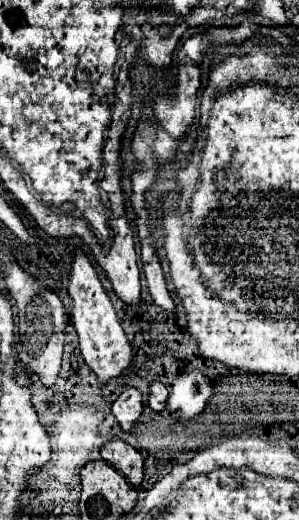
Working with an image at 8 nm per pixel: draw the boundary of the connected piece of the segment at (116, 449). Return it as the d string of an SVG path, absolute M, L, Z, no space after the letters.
M111 440L101 450L101 458L109 462L115 470L119 470L131 486L139 486L143 482L143 456L123 440Z

